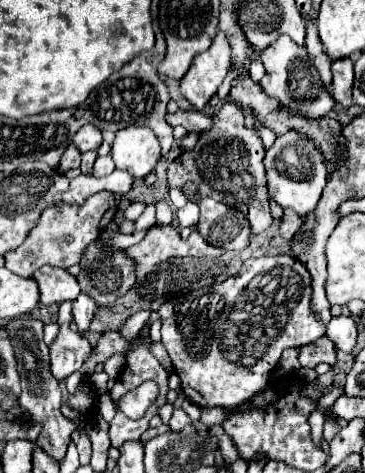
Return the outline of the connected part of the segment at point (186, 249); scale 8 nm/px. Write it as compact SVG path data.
M166 224L166 226L152 226L142 238L142 242L126 248L124 254L134 262L136 280L142 282L158 262L194 254L198 254L198 258L218 256L220 250L206 244L204 238L198 234L198 230L194 230L188 238L182 238L176 226Z

